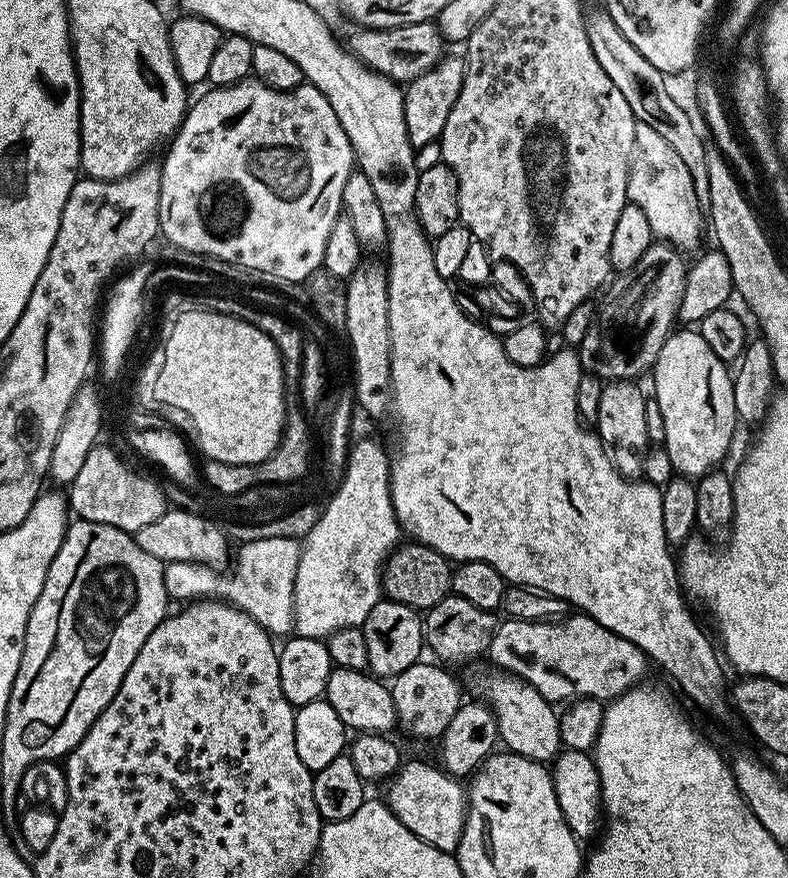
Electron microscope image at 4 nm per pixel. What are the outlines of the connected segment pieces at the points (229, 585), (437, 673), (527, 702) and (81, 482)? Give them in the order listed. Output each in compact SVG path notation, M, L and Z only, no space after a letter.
M261 538L257 541L241 543L234 552L234 564L236 569L232 576L227 576L224 570L211 568L209 564L187 564L186 562L168 562L164 566L164 581L166 582L166 594L173 601L195 602L205 598L223 600L250 614L254 622L258 622L269 634L276 638L284 638L295 629L296 603L294 602L294 578L298 574L298 562L302 551L299 539L292 538Z
M418 662L402 670L402 674L391 681L390 687L399 727L404 727L410 735L420 740L435 741L446 730L446 726L450 726L450 718L458 714L462 697L459 682L448 673L451 671L447 667L436 662L424 663Z
M495 674L484 684L484 696L492 713L496 715L500 740L503 747L510 752L517 752L531 760L551 762L560 755L560 718L553 701L542 698L534 686L524 683L511 674Z
M104 442L97 443L90 454L86 454L86 463L82 470L78 470L78 478L74 478L66 499L71 511L79 519L114 526L133 534L142 530L142 526L150 526L150 522L158 522L158 518L162 518L162 514L170 508L163 490L150 477L135 472L114 449L107 448Z

